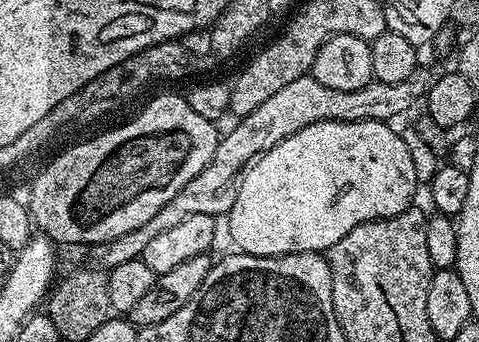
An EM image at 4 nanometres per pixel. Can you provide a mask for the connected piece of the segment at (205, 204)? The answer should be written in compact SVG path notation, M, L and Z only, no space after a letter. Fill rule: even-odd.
M305 75L277 90L266 102L261 102L257 110L242 117L228 132L220 135L219 145L205 170L197 174L184 188L177 193L153 216L145 226L137 226L137 230L129 230L129 234L121 234L121 238L110 240L108 244L94 245L94 263L110 270L121 262L138 260L142 257L145 246L149 246L152 238L157 238L173 226L178 226L185 218L193 214L225 215L231 211L233 202L237 202L239 181L245 169L252 162L265 155L273 146L285 142L297 130L305 130L305 126L313 126L317 122L336 120L337 122L361 122L362 120L394 121L393 118L405 113L424 95L425 86L417 78L405 82L381 82L372 79L370 84L361 86L361 90L333 90L323 83L317 82L313 75Z

